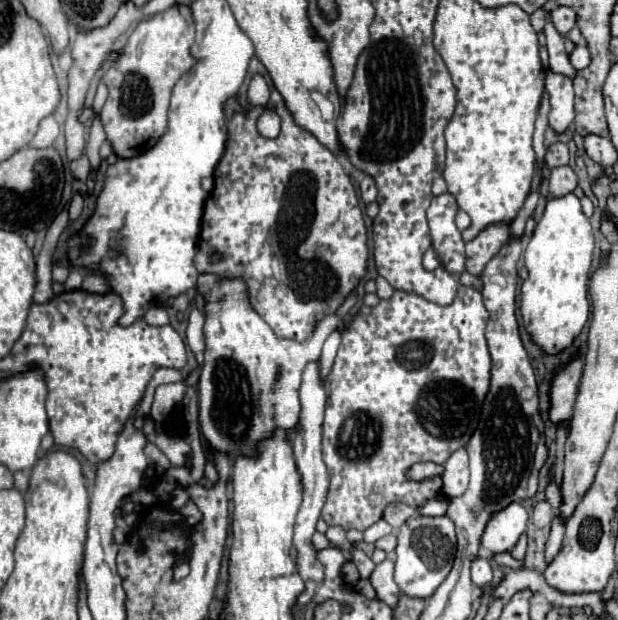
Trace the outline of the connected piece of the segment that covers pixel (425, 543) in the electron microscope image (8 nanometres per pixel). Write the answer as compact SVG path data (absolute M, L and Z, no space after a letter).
M442 515L442 517L412 517L398 531L394 581L402 593L406 593L410 597L426 599L436 591L436 587L450 573L454 555L456 555L454 523L446 515Z

